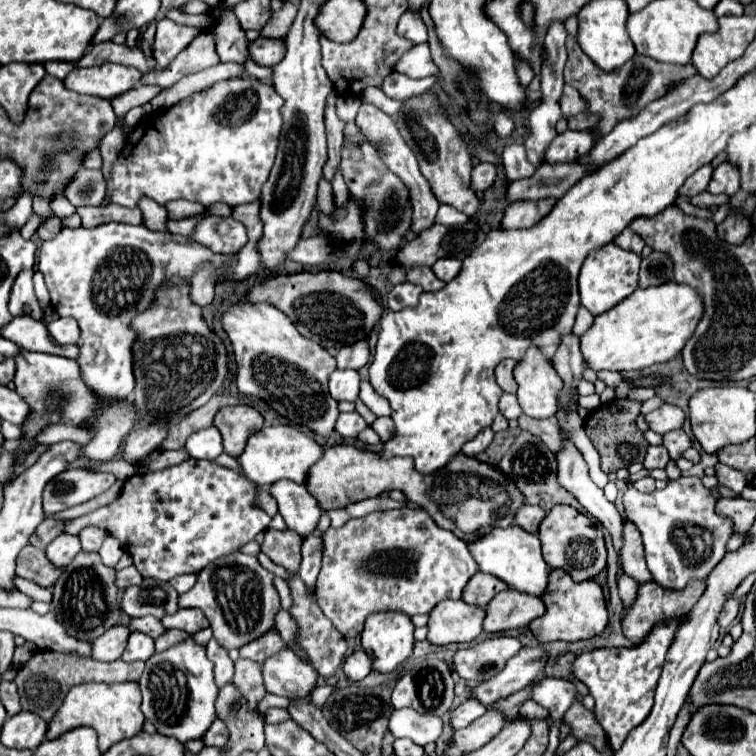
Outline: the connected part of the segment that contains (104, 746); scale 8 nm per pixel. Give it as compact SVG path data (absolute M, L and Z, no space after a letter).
M88 683L88 685L76 685L72 691L68 691L64 703L58 707L56 715L48 723L48 735L46 739L56 739L62 733L76 729L76 727L92 727L98 733L98 747L100 751L108 751L114 743L134 737L144 723L144 715L140 711L140 685L138 683Z

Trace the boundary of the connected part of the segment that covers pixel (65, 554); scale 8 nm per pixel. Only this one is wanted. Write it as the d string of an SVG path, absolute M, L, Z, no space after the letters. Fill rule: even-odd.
M62 533L48 545L46 555L54 565L68 565L78 551L80 551L80 539Z

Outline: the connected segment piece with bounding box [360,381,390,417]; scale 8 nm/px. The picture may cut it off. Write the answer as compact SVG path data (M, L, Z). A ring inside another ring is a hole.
M362 381L362 387L360 387L360 399L366 403L366 407L376 415L390 415L390 405L386 399L382 399L368 381Z

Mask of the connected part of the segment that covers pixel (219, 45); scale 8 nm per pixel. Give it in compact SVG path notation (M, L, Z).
M212 9L212 15L216 21L210 31L216 35L216 51L220 55L220 61L234 61L244 65L246 59L250 59L250 51L244 29L240 27L240 23L236 23L236 15L220 13L216 9Z

